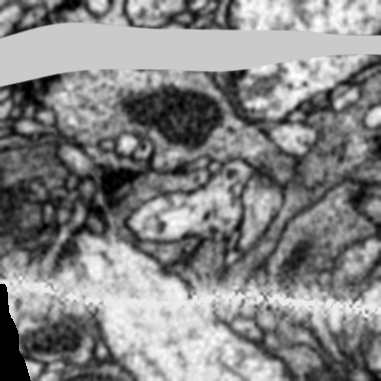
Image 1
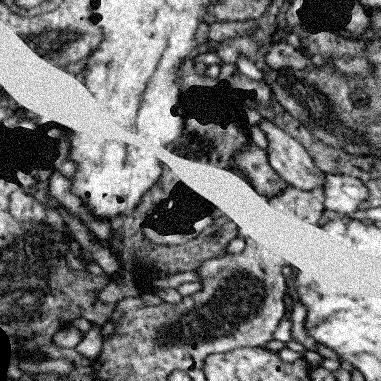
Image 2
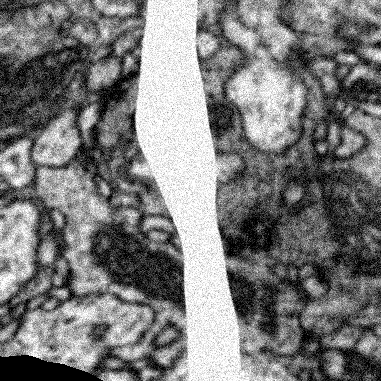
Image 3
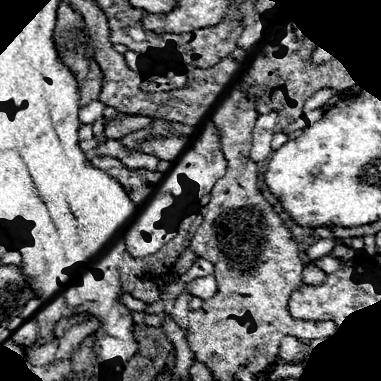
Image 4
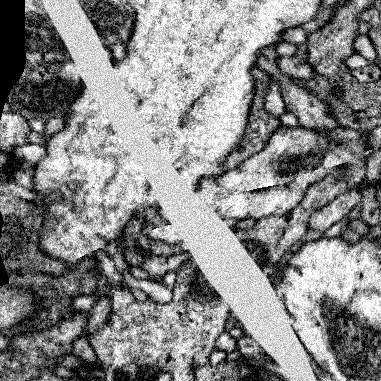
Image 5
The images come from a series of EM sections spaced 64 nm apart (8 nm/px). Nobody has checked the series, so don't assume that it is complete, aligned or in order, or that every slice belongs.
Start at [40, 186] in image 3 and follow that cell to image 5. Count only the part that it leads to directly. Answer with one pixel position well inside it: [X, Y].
[185, 332]

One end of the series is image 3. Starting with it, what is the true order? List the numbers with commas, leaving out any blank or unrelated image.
3, 2, 1, 4, 5

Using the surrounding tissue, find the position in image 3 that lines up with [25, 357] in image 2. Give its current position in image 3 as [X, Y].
[360, 304]

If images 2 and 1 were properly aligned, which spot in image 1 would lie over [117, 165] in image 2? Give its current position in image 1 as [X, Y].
[116, 282]

